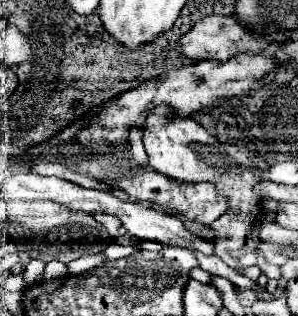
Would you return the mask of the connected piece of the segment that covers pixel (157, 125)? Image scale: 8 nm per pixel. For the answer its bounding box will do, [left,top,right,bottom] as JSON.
[143,105,269,269]

